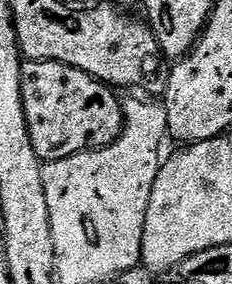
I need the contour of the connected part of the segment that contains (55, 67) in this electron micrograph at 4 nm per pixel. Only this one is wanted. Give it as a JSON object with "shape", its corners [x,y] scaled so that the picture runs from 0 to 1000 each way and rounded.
{"shape":[[[99,215],[86,324],[103,352],[103,423],[121,423],[121,479],[138,479],[138,521],[155,521],[155,549],[185,574],[276,563],[349,528],[461,514],[517,479],[534,440],[517,345],[457,292],[379,268],[379,254],[345,254],[345,239],[254,218]]]}

